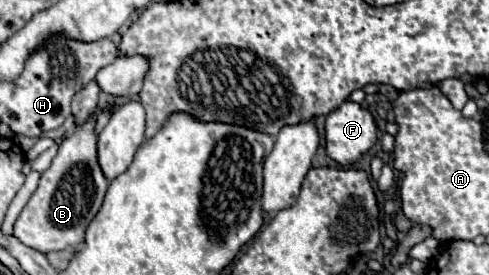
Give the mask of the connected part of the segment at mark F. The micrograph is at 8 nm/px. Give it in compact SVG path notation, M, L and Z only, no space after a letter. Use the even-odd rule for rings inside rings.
M345 101L325 119L327 155L339 165L355 163L377 141L373 115L355 101Z

